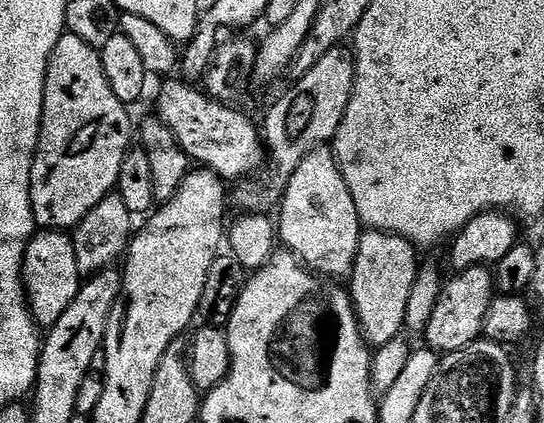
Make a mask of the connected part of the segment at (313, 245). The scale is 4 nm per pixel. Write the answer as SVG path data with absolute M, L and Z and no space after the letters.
M320 145L299 161L299 169L295 169L285 184L280 199L285 214L285 228L279 231L280 242L282 239L285 242L282 244L311 271L325 277L348 276L353 270L363 224L332 146Z

